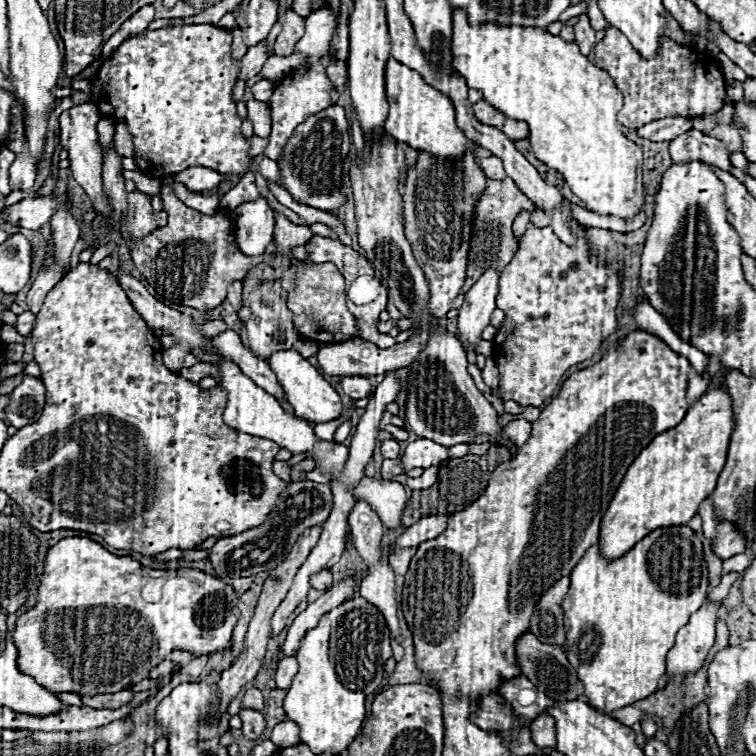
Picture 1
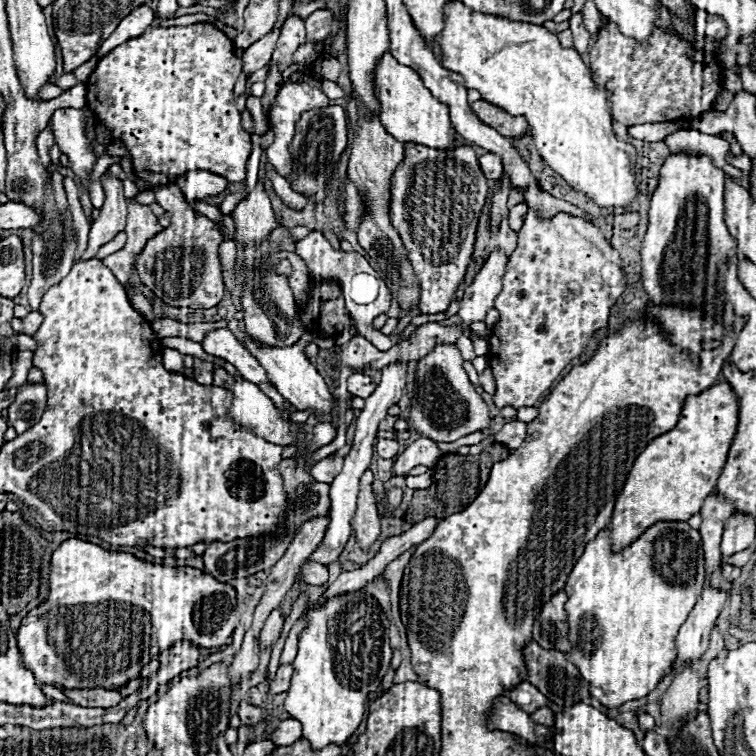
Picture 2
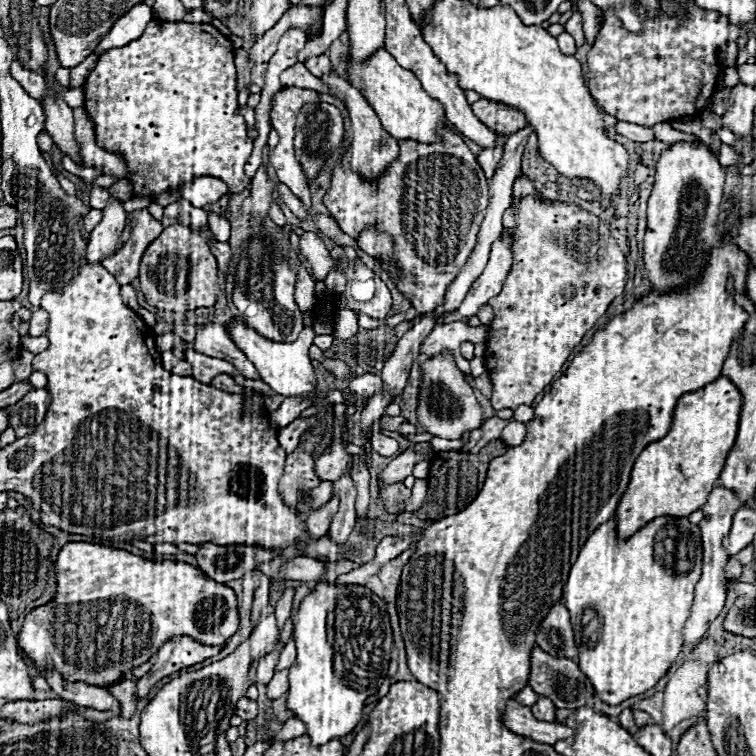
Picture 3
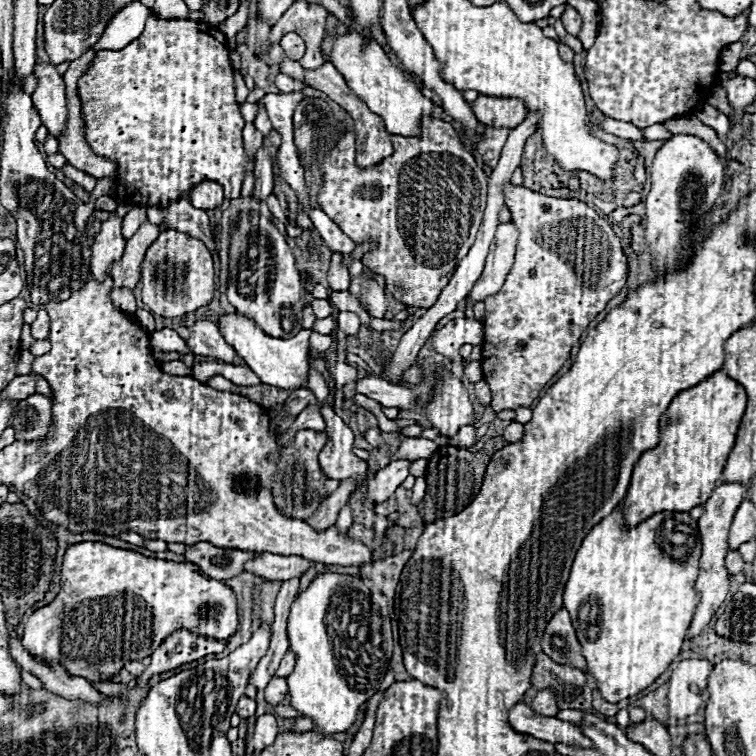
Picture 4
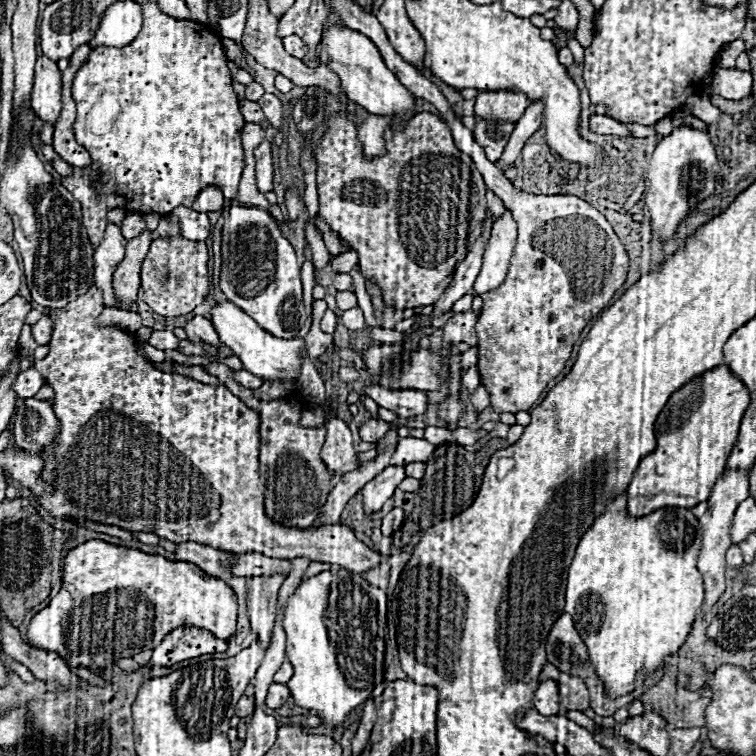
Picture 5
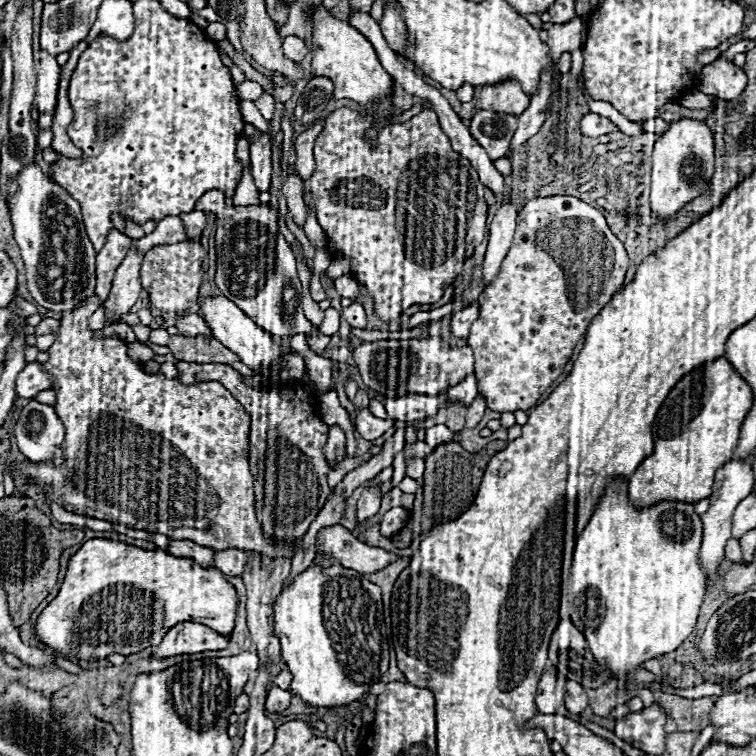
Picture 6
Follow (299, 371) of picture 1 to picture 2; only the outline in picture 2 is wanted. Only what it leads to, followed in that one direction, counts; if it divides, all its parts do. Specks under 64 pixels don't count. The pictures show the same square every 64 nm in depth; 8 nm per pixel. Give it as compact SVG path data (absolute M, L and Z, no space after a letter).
M304 330L302 332L302 338L296 342L296 344L292 344L292 346L282 346L282 348L278 348L278 346L274 346L274 348L270 348L270 346L264 346L264 344L260 344L260 342L256 342L254 338L246 338L244 340L244 346L246 346L246 350L260 362L260 366L266 370L266 376L268 376L268 380L270 380L270 384L292 404L292 406L296 406L298 410L312 410L312 412L332 412L332 408L336 406L336 398L328 392L328 388L326 388L326 384L324 384L324 378L316 372L316 368L310 364L310 360L306 358L306 354L304 354L304 348L312 342L316 338L316 334L314 332L310 332L310 330Z

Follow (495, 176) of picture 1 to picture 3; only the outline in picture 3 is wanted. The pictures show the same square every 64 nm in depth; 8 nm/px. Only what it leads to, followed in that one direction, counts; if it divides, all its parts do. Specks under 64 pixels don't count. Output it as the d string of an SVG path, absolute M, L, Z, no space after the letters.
M496 134L496 148L482 148L480 154L478 154L478 162L480 166L484 168L484 174L486 176L492 176L492 172L496 172L498 168L498 162L502 158L502 144L504 144L506 136L504 134Z

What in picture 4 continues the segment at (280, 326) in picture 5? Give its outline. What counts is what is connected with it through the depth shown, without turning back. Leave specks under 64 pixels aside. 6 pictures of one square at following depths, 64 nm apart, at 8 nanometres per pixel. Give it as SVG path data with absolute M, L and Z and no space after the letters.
M242 210L234 218L232 234L230 234L230 248L228 248L228 282L226 282L226 296L230 304L244 316L256 320L256 324L268 334L276 338L292 338L302 330L302 282L300 272L296 268L296 258L286 244L284 236L278 232L276 224L260 212Z

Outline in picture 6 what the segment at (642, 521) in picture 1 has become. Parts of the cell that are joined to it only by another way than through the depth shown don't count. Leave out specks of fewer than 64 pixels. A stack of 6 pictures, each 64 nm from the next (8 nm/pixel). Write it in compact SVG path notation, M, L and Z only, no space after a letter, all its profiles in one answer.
M722 356L688 372L660 406L652 436L654 452L630 476L628 496L636 508L660 500L698 502L712 494L714 472L726 464L740 440L740 428L754 402L752 388Z

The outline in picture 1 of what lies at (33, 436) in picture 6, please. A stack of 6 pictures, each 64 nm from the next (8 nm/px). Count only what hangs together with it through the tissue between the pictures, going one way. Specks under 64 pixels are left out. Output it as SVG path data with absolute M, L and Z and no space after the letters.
M24 376L22 384L10 394L10 404L4 410L8 416L8 422L18 430L28 424L34 424L42 416L44 396L46 396L46 390L42 380Z

